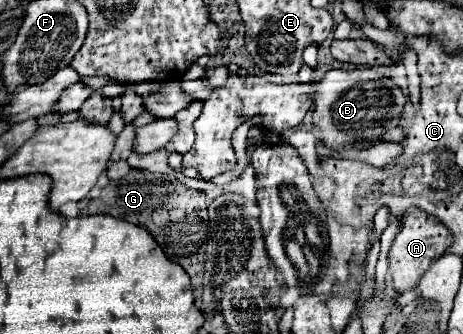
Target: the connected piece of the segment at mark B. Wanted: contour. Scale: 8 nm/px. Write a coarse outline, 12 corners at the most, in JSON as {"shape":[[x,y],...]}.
{"shape":[[229,76],[195,122],[181,166],[235,168],[241,120],[281,134],[313,108],[327,148],[375,142],[405,108],[391,78],[315,84]]}

